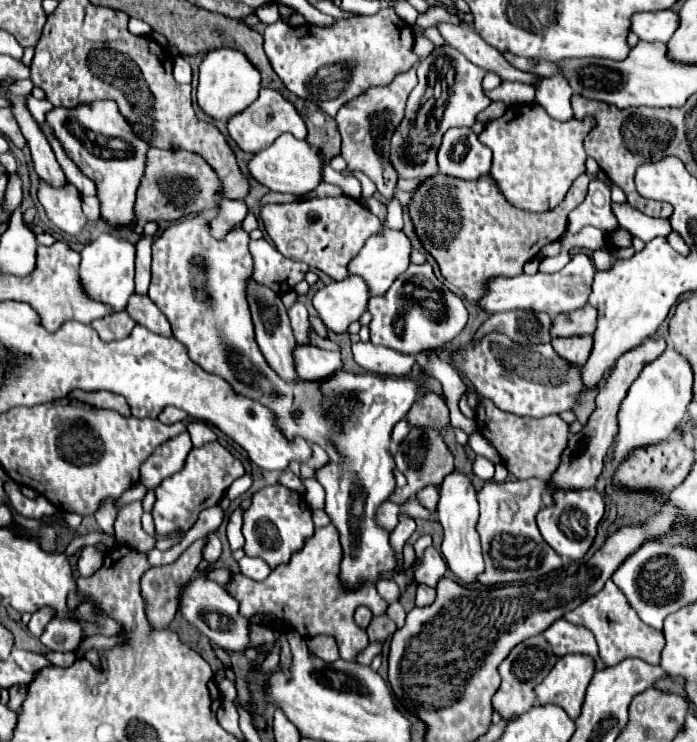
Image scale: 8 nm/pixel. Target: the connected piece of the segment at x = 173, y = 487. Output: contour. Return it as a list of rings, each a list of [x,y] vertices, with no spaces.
[[[207,442],[201,448],[193,448],[187,456],[185,468],[177,472],[177,476],[171,476],[155,490],[155,504],[153,504],[153,520],[159,536],[175,534],[177,530],[187,532],[201,510],[209,506],[217,506],[219,500],[225,496],[227,488],[235,478],[239,478],[245,472],[241,460],[237,460],[225,446],[219,442]]]

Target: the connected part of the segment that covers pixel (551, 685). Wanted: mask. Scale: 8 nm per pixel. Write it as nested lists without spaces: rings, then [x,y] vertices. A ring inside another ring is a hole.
[[[563,656],[549,676],[535,686],[535,704],[555,704],[565,708],[571,720],[581,712],[585,688],[593,678],[593,660],[589,656]]]

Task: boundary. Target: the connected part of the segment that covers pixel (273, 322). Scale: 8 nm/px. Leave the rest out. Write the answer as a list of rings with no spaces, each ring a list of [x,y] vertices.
[[[253,278],[247,280],[247,302],[249,302],[249,310],[251,310],[251,318],[253,318],[253,326],[255,326],[255,338],[259,344],[261,354],[265,356],[267,364],[285,380],[285,382],[293,382],[299,376],[295,374],[293,368],[293,358],[291,358],[291,348],[295,344],[293,340],[293,332],[289,332],[289,318],[287,318],[287,308],[283,306],[281,298],[267,286],[255,282]]]

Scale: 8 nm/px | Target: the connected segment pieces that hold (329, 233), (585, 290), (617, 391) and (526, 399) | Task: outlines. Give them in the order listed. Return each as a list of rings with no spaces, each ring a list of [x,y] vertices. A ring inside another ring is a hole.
[[[313,196],[291,204],[265,204],[261,206],[261,220],[269,240],[285,258],[305,262],[333,280],[345,280],[349,260],[363,248],[369,236],[381,232],[379,218],[347,196]]]
[[[579,252],[579,254],[573,254],[569,264],[555,274],[537,272],[533,276],[521,274],[513,278],[493,276],[485,282],[485,296],[481,296],[475,304],[489,314],[509,310],[533,310],[533,312],[547,312],[551,316],[557,316],[563,312],[573,312],[585,306],[595,272],[597,270],[593,268],[593,260]]]
[[[647,340],[647,344],[641,344],[641,348],[635,348],[633,352],[627,352],[625,356],[621,356],[621,360],[617,360],[613,372],[607,376],[607,384],[605,388],[597,394],[597,408],[595,412],[589,416],[587,424],[583,426],[581,432],[571,434],[569,436],[569,444],[561,454],[561,462],[557,466],[557,470],[549,476],[549,486],[551,492],[557,490],[585,490],[591,488],[601,470],[603,470],[603,458],[607,454],[607,450],[613,444],[613,436],[617,434],[617,410],[621,400],[625,398],[625,392],[629,390],[629,386],[637,380],[637,376],[643,372],[643,368],[647,364],[651,364],[653,360],[657,360],[657,356],[661,356],[661,352],[665,350],[665,340]]]
[[[489,332],[477,342],[471,340],[465,346],[453,348],[451,364],[483,398],[491,400],[499,410],[517,416],[541,418],[569,410],[573,404],[577,404],[577,394],[581,392],[579,368],[569,368],[569,364],[565,364],[565,360],[561,360],[551,348],[551,344],[523,346],[503,332]]]

